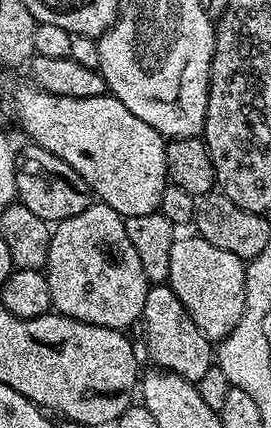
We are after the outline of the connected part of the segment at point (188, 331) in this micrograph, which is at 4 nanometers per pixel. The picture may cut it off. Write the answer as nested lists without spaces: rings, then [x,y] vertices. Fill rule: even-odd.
[[[156,283],[146,295],[146,303],[142,314],[144,325],[144,341],[148,344],[148,353],[157,370],[165,373],[176,373],[182,379],[198,382],[214,363],[214,345],[202,333],[198,323],[190,317],[190,311],[182,305],[182,299],[174,295],[171,285]]]

